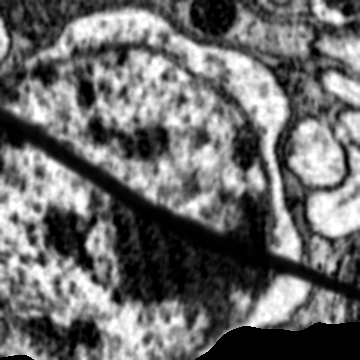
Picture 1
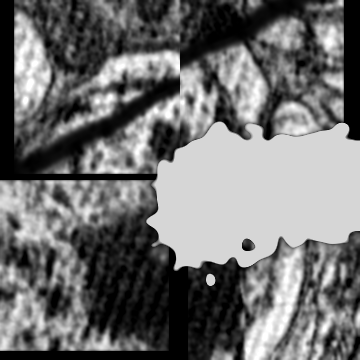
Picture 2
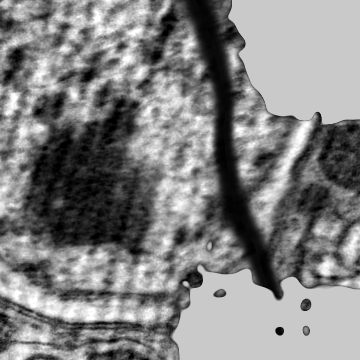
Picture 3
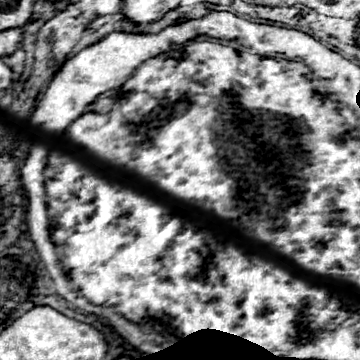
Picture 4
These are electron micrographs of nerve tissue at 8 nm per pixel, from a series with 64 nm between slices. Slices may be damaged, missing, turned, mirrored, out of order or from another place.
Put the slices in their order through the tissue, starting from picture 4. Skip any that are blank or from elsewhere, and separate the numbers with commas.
4, 3, 2, 1

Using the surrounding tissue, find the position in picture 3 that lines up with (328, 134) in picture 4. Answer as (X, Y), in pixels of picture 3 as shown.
(16, 230)

